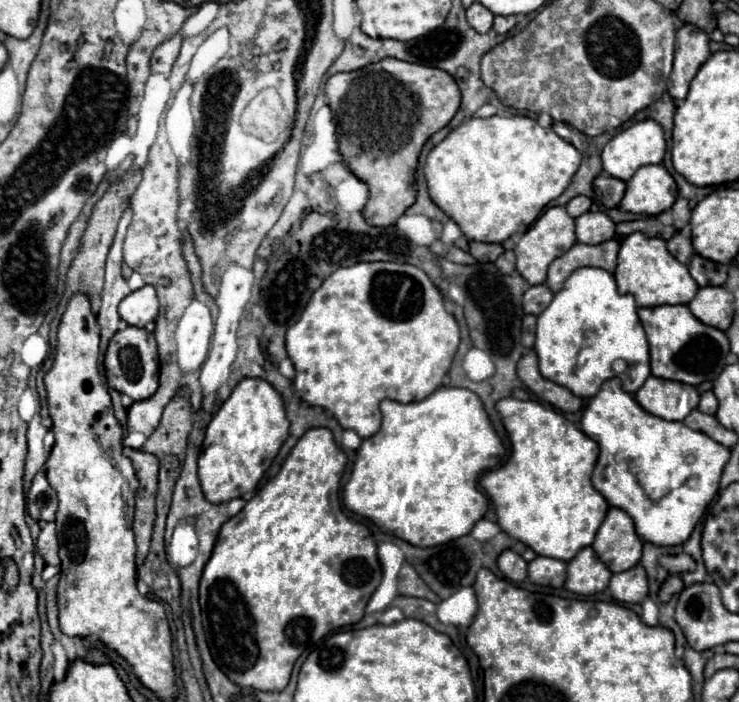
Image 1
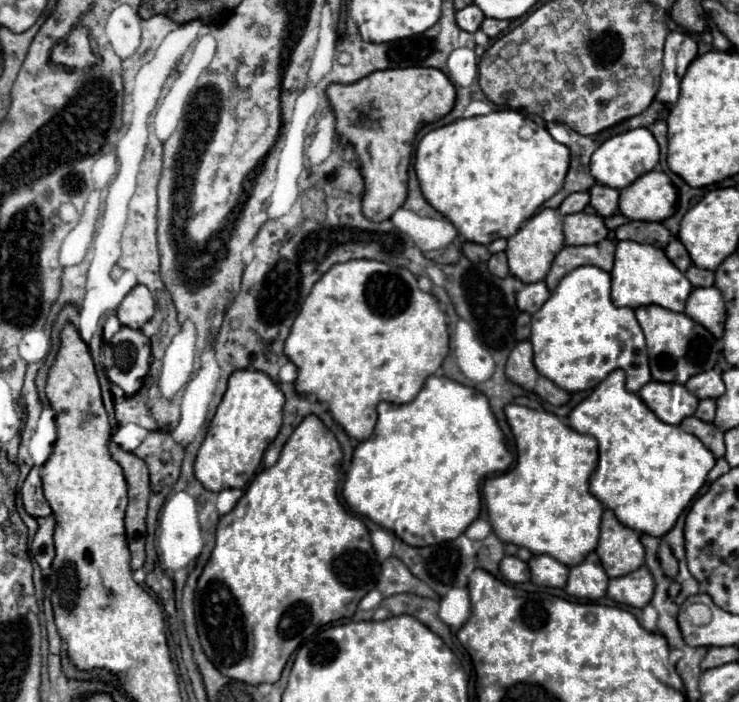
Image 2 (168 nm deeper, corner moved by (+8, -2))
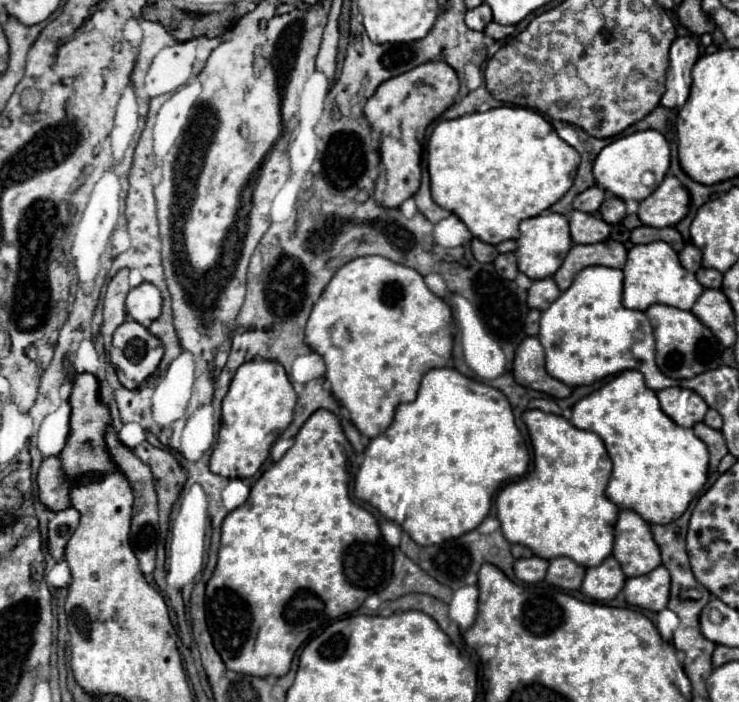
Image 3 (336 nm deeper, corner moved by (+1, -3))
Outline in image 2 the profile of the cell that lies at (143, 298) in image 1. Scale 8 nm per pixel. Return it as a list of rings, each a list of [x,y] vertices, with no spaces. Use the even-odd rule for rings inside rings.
[[[135,286],[119,304],[117,318],[123,326],[129,328],[143,328],[143,324],[153,316],[155,312],[155,300],[147,286]]]

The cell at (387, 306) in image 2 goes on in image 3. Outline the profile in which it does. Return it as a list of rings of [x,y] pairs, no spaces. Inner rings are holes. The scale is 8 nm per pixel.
[[[372,255],[348,261],[336,271],[310,313],[304,343],[324,359],[324,379],[330,383],[336,401],[350,411],[360,435],[372,439],[392,423],[394,409],[400,403],[416,399],[420,381],[430,369],[446,367],[452,357],[450,325],[452,309],[426,287],[424,277],[416,269]]]

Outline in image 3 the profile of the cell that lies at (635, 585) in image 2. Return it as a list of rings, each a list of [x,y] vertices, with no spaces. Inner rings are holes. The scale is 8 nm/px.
[[[660,565],[646,575],[626,579],[622,591],[630,605],[650,609],[650,611],[662,611],[666,607],[668,595],[670,595],[668,569]]]

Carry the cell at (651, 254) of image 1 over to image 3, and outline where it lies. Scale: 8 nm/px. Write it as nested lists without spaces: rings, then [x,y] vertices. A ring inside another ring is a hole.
[[[654,241],[648,245],[634,245],[628,251],[628,261],[624,265],[624,295],[622,295],[624,307],[646,311],[650,305],[662,303],[690,311],[702,291],[704,287],[700,287],[694,273],[686,271],[680,265],[678,253],[668,243]]]

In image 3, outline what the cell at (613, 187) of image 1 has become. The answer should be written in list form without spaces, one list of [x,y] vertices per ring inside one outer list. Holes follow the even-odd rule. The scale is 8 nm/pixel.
[[[608,195],[604,199],[604,203],[600,205],[600,215],[606,223],[610,225],[618,225],[624,217],[626,217],[626,205],[620,197],[614,197],[614,195]]]

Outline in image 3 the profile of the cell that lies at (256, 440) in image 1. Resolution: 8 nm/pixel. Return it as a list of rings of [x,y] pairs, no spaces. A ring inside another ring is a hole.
[[[254,359],[240,365],[222,403],[222,423],[216,447],[210,455],[210,471],[226,479],[252,477],[268,459],[272,443],[290,425],[294,405],[296,393],[280,363]]]

